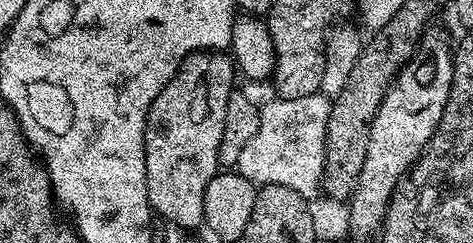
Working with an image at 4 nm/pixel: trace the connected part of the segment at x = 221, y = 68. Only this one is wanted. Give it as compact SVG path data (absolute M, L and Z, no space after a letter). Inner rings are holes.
M195 53L187 57L167 84L167 99L158 99L159 103L153 100L147 111L147 124L143 127L147 196L152 212L158 218L160 215L179 227L204 226L205 189L221 167L219 151L211 151L207 135L187 119L183 99L191 99L191 103L195 103L195 111L199 111L207 99L211 99L211 103L219 103L219 99L223 99L223 87L229 87L227 65L230 61L223 53ZM203 91L207 91L207 99L203 99Z

